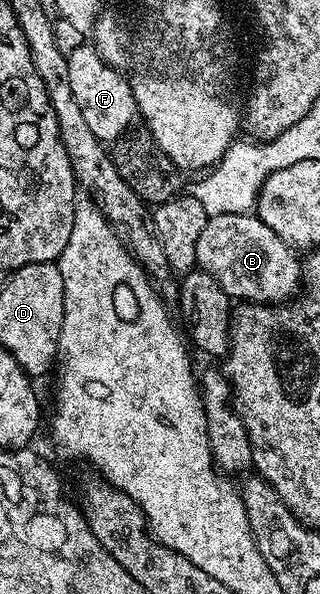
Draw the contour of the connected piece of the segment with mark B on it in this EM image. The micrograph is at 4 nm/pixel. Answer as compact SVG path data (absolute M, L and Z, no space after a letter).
M226 213L211 216L206 229L202 229L198 236L196 267L210 273L210 277L214 277L218 285L222 285L229 300L246 303L287 303L302 287L302 263L292 255L295 255L293 248L287 247L282 237L278 237L278 233L274 233L274 229L270 229L270 225L266 225L259 215Z

